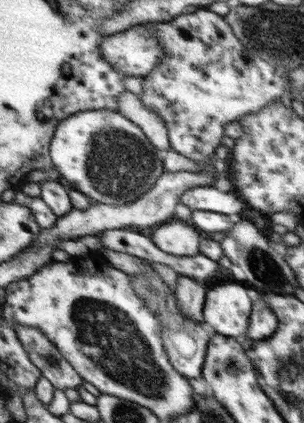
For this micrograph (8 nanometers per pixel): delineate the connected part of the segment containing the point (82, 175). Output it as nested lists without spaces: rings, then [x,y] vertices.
[[[113,110],[83,111],[63,120],[53,140],[53,160],[61,179],[70,187],[87,194],[94,202],[105,204],[131,204],[140,200],[156,188],[166,172],[165,162],[159,156],[157,145],[153,144],[141,125],[124,113]]]

